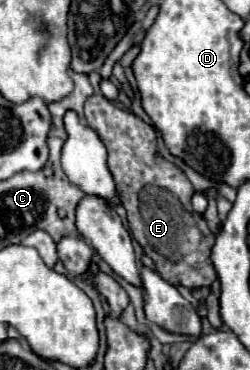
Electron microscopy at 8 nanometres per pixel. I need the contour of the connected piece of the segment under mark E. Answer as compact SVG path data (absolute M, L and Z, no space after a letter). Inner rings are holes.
M100 93L88 97L84 115L88 125L104 139L108 149L108 167L116 181L118 197L128 211L130 231L142 245L144 253L154 261L160 277L172 285L184 285L188 289L210 287L216 279L216 269L210 259L214 235L204 217L192 209L190 199L194 195L194 187L184 171L160 157L154 127L144 123L140 117L122 111ZM144 187L162 189L148 189L140 207L140 189Z

